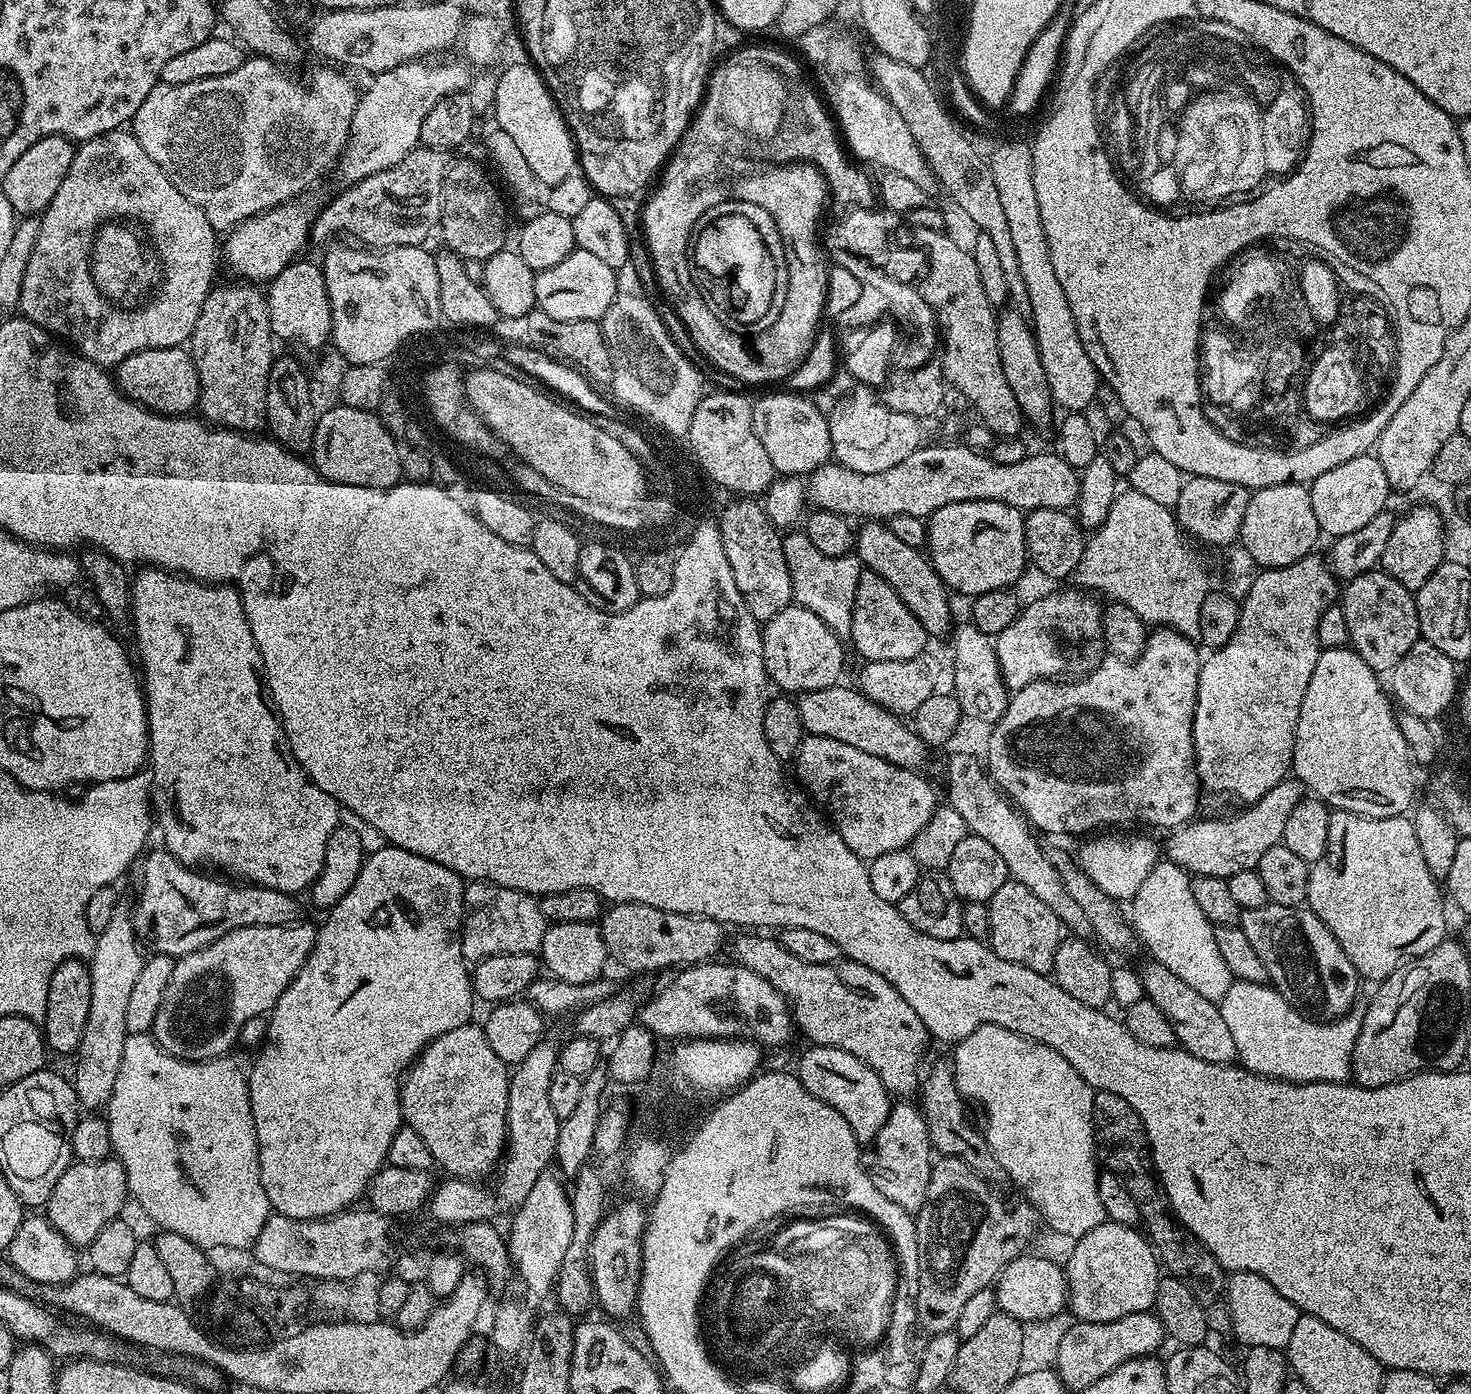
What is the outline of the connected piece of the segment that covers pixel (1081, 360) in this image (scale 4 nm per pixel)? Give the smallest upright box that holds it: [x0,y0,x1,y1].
[987,140,1102,413]

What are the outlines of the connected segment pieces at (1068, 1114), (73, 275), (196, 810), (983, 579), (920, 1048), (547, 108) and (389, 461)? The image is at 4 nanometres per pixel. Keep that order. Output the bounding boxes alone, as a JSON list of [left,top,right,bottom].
[[951,1024,1108,1238],[18,130,218,366],[131,566,341,893],[926,500,1029,598],[732,934,930,1098],[492,62,578,186],[310,403,401,488]]

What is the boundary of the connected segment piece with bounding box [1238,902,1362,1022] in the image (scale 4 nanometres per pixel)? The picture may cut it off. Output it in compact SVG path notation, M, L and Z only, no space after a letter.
M1270 902L1266 906L1258 906L1258 910L1241 911L1238 927L1246 934L1246 938L1250 938L1258 958L1262 958L1262 966L1266 966L1269 981L1276 991L1282 993L1299 1012L1311 1019L1327 1022L1353 1011L1355 1004L1352 1003L1356 1000L1356 991L1362 985L1361 977L1357 976L1350 958L1346 958L1346 950L1338 946L1338 938L1330 934L1322 918L1315 916L1311 908L1291 908Z

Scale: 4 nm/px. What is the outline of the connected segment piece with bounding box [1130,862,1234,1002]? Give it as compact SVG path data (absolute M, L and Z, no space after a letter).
M1157 862L1153 869L1146 876L1137 890L1136 896L1130 900L1130 919L1132 927L1136 929L1136 934L1141 945L1148 947L1148 952L1153 961L1166 970L1178 974L1182 982L1187 982L1189 986L1194 986L1202 998L1210 998L1219 1002L1230 990L1234 983L1230 969L1227 968L1225 960L1222 959L1222 953L1218 950L1218 942L1214 942L1214 925L1209 921L1205 914L1202 914L1201 907L1194 900L1194 893L1191 889L1193 877L1185 869L1179 868L1171 862Z

